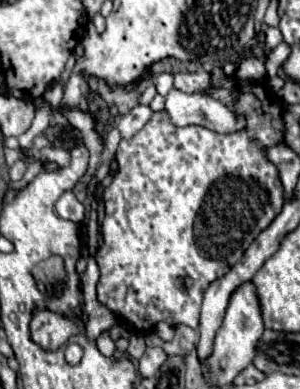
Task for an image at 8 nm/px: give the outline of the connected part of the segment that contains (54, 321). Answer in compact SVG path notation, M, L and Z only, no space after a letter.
M36 311L30 323L30 333L32 339L44 349L58 349L70 335L80 331L80 323L86 323L86 315L82 315L80 321L74 321L50 311Z

